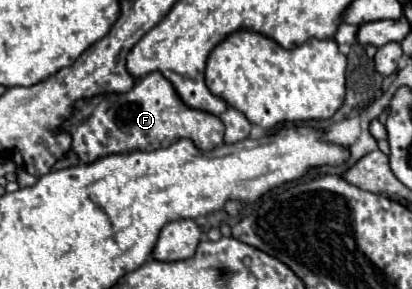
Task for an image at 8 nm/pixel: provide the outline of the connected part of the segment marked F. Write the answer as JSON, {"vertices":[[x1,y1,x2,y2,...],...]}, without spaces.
{"vertices":[[158,71,148,73,126,93,100,93,76,101,72,115,56,131,70,133,72,149,84,163,94,163,98,157,112,153,160,149,180,137,192,139,198,149,214,149,224,143,224,123,212,113,188,107,172,83]]}

